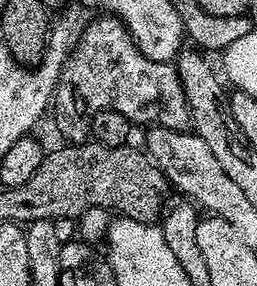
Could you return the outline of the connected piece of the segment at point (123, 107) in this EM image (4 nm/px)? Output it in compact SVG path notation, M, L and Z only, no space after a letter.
M96 16L89 26L85 25L76 40L76 46L68 53L60 79L56 81L54 95L54 110L61 114L56 122L56 130L68 144L79 144L89 141L90 122L88 117L99 110L117 110L122 112L133 124L144 125L144 128L165 126L171 130L188 130L192 117L188 111L186 92L180 83L180 77L172 62L150 60L136 47L132 33L124 27L119 18L111 16Z

